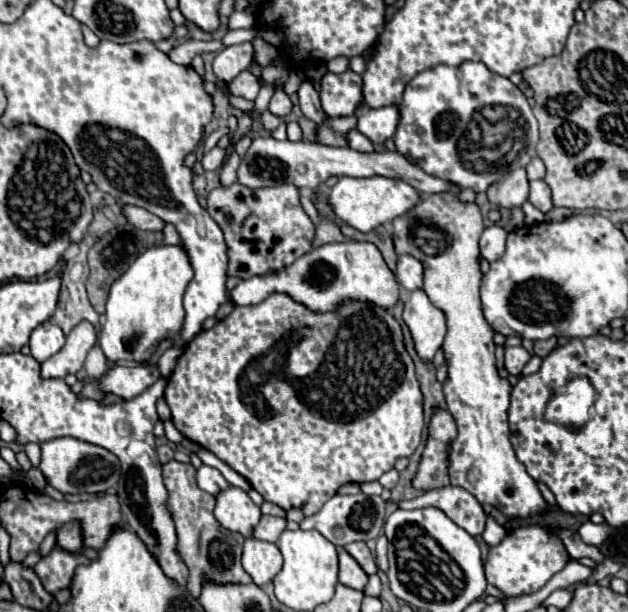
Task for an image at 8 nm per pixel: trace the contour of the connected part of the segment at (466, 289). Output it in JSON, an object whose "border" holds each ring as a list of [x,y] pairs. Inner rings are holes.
{"border":[[[431,194],[405,216],[393,222],[395,242],[403,244],[397,252],[411,254],[423,264],[423,290],[429,300],[447,316],[447,336],[443,352],[449,362],[449,376],[443,384],[447,410],[457,422],[457,438],[449,452],[451,486],[461,486],[471,492],[481,504],[499,508],[505,516],[527,518],[547,510],[547,504],[537,488],[537,482],[527,474],[517,460],[509,442],[509,396],[513,386],[501,378],[495,366],[493,328],[481,312],[479,288],[479,236],[483,232],[483,216],[475,202],[461,202],[453,194]],[[423,226],[431,228],[431,248],[423,250]]]}

